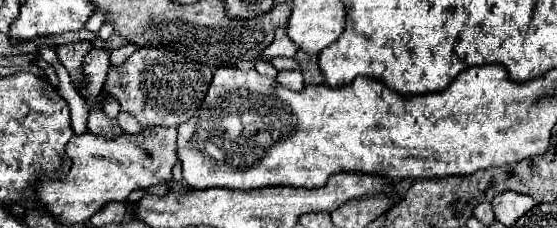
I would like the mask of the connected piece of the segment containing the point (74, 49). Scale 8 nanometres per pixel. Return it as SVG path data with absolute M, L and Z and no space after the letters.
M75 42L75 44L65 44L65 46L59 46L55 52L59 56L59 60L65 64L65 68L69 70L75 86L81 82L81 76L83 76L83 70L81 70L81 62L83 62L83 56L91 50L91 44L89 42Z

